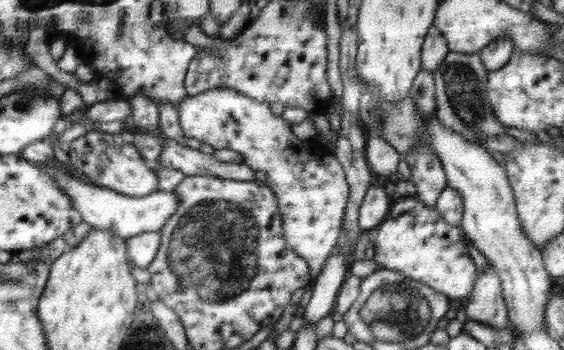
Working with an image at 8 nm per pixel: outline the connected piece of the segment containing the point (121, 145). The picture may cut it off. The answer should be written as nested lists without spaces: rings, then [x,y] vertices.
[[[97,129],[74,139],[68,151],[69,163],[90,184],[132,197],[144,197],[154,193],[158,187],[157,171],[146,166],[146,160],[142,158],[134,144],[120,141],[119,136],[119,134],[101,132]]]

